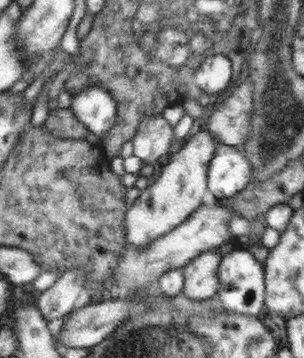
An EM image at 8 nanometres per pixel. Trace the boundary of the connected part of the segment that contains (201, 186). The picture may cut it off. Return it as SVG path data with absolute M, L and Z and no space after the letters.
M203 129L192 135L178 152L171 155L169 163L162 167L160 176L142 190L141 197L126 211L128 245L140 250L151 245L157 238L187 222L189 216L210 199L208 173L219 146L216 140L207 129Z

